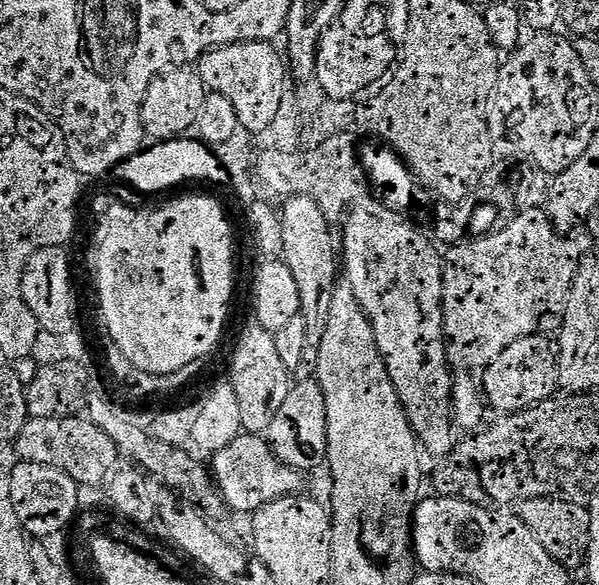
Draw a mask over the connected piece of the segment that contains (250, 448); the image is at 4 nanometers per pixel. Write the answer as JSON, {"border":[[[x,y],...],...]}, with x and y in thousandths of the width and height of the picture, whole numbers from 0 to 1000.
{"border":[[[401,742],[382,762],[354,774],[352,786],[352,814],[359,822],[359,834],[369,839],[377,865],[396,875],[421,879],[441,862],[504,839],[504,809],[474,793],[456,773],[447,750],[436,745]]]}

